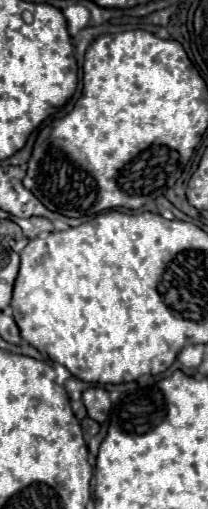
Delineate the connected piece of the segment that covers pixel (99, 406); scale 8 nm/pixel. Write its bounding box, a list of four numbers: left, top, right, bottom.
[82,387,110,423]

